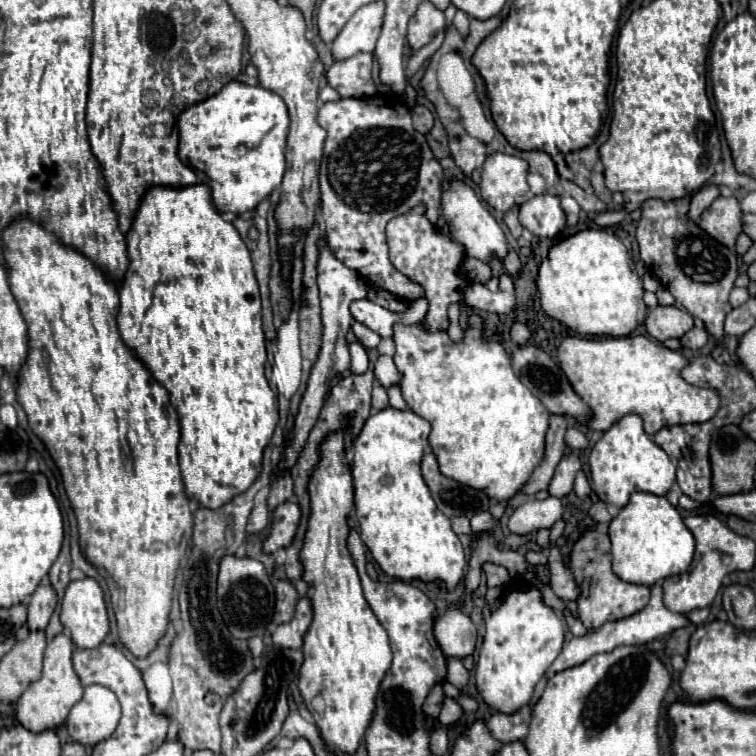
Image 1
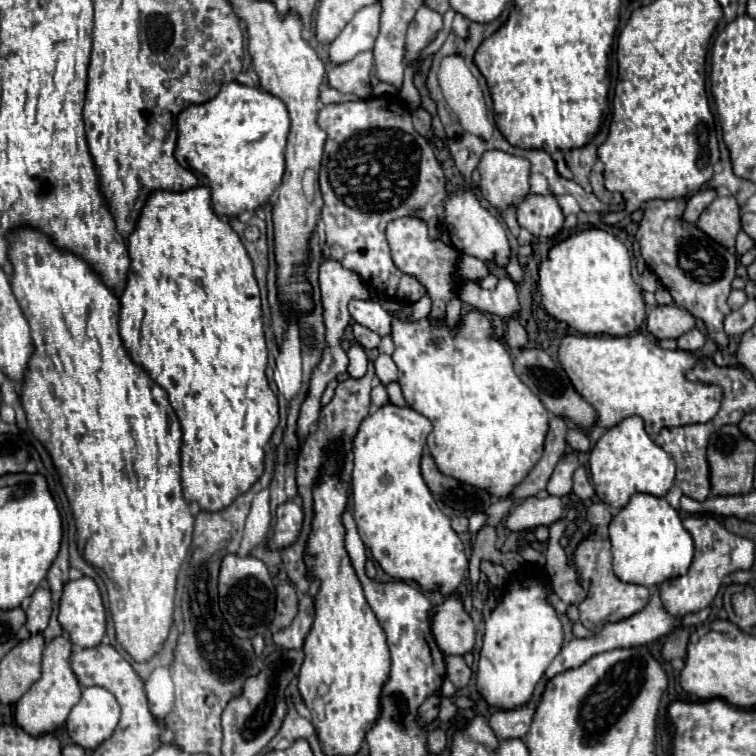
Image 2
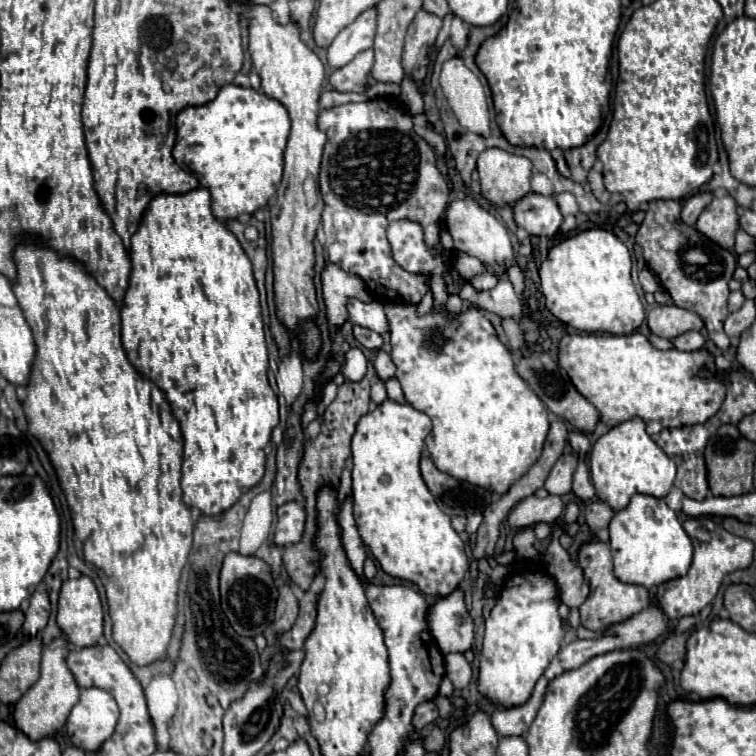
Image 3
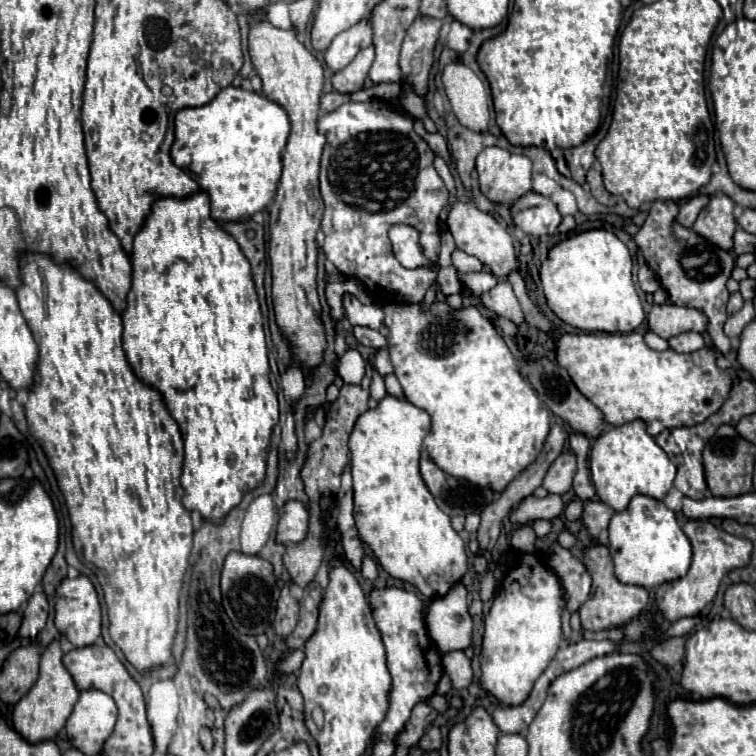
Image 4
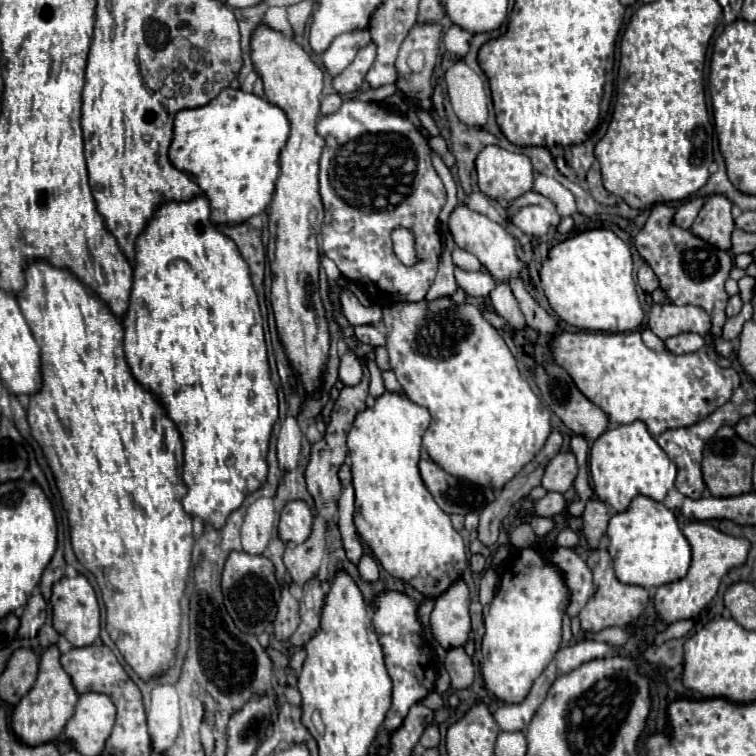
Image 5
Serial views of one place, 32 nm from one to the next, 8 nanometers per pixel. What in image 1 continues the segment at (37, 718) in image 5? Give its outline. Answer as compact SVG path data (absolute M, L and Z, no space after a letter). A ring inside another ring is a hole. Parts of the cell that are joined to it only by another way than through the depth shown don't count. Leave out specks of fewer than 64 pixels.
M66 632L58 634L52 642L48 642L44 652L42 676L24 690L24 694L16 704L16 718L28 730L40 732L46 728L58 728L60 724L64 724L70 708L76 702L80 702L80 696L84 696L84 686L80 684L76 670L72 668L72 654L74 654L74 644Z

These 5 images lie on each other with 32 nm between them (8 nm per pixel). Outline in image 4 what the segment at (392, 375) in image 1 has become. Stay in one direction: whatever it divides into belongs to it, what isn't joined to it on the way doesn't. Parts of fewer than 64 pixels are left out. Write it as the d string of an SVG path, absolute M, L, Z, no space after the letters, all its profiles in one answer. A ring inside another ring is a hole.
M380 348L376 352L376 360L374 360L374 368L378 370L380 376L388 376L394 372L392 368L392 362L390 362L390 356L388 356L388 350L386 348Z

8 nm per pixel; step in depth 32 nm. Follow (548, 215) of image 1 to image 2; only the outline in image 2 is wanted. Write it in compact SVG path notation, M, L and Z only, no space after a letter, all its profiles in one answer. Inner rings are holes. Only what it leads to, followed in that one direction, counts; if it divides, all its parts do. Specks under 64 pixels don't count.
M528 196L518 204L518 222L534 236L552 238L564 226L562 210L556 196Z

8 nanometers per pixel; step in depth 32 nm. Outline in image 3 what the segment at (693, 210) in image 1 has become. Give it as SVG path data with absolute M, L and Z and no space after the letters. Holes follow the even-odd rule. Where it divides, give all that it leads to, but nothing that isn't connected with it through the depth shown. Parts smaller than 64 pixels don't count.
M698 192L698 194L690 196L690 198L684 202L684 208L682 208L682 216L680 216L680 220L686 222L686 224L690 224L690 226L696 224L700 212L712 202L712 198L714 198L712 192Z

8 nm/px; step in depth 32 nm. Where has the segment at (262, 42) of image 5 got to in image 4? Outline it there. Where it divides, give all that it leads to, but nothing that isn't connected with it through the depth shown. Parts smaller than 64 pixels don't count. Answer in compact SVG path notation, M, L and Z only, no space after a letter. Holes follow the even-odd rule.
M266 10L256 12L256 20L250 26L250 58L254 64L256 74L262 78L262 92L266 98L276 100L290 118L292 130L288 136L288 144L282 152L282 178L278 184L276 192L276 202L270 206L270 262L272 262L272 300L274 300L274 312L276 312L276 322L282 328L282 332L288 336L288 344L294 352L294 358L302 364L302 368L312 368L320 362L322 352L326 348L324 340L324 328L320 322L320 302L316 294L316 232L320 228L322 220L322 198L318 194L318 168L320 168L320 156L322 148L326 144L324 134L318 132L316 120L318 120L318 110L320 110L320 94L322 94L322 82L324 82L324 68L322 62L306 50L306 46L296 38L294 28L278 28L268 20ZM306 186L314 186L314 198L316 204L310 202L310 194L306 192Z

